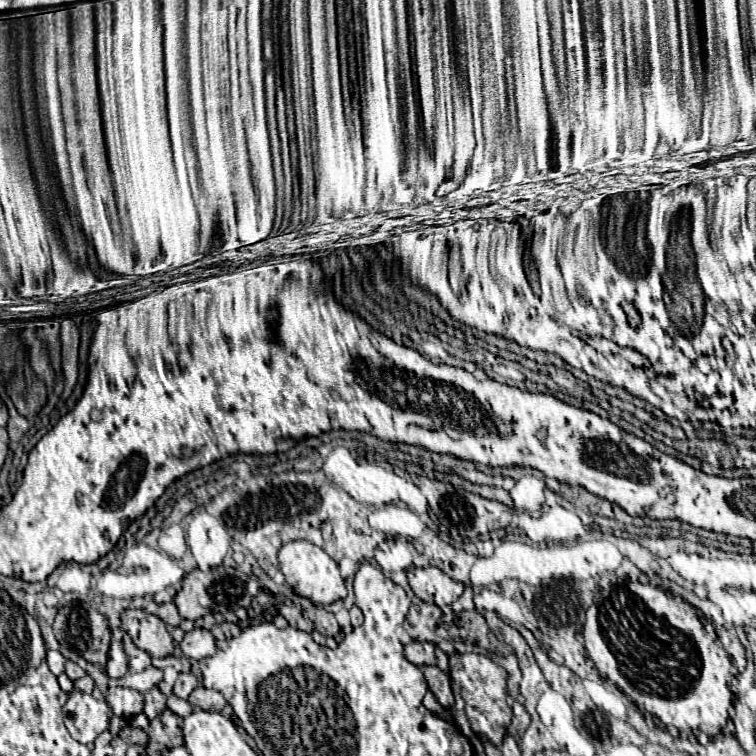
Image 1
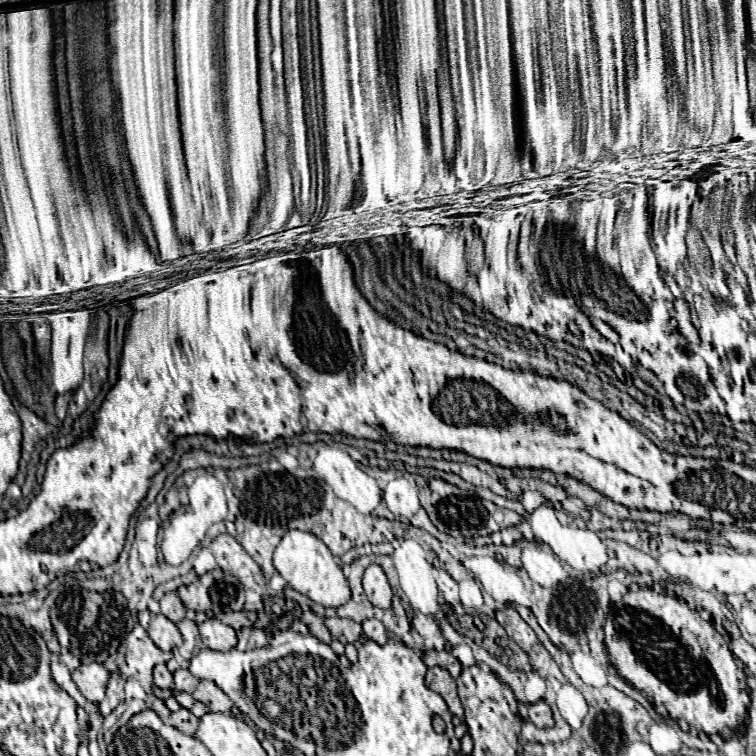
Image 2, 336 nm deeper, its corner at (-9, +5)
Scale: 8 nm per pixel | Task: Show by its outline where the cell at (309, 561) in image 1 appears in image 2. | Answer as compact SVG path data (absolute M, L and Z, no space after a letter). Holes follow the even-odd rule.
M288 531L274 551L274 567L284 577L284 581L298 593L310 597L322 607L340 607L350 601L350 587L342 575L342 567L336 563L330 549L312 533Z

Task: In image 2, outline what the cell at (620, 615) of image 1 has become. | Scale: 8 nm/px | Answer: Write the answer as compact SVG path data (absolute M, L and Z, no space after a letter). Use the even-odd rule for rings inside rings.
M650 587L632 589L624 595L622 603L610 609L604 633L610 663L616 667L620 677L630 681L636 689L640 689L652 701L652 705L664 705L672 719L684 719L688 725L702 729L708 737L736 737L736 729L748 711L746 705L750 701L746 693L744 671L732 657L726 639L712 627L712 623L704 621L698 611L688 609L686 601L680 601L678 597L666 593L656 593ZM614 633L620 635L620 641L614 639Z

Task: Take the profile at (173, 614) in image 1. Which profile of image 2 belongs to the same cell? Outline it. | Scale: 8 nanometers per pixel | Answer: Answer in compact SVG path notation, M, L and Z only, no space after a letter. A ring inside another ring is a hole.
M166 593L160 599L160 607L162 607L162 615L166 615L174 623L178 623L186 617L186 607L182 605L178 593Z

